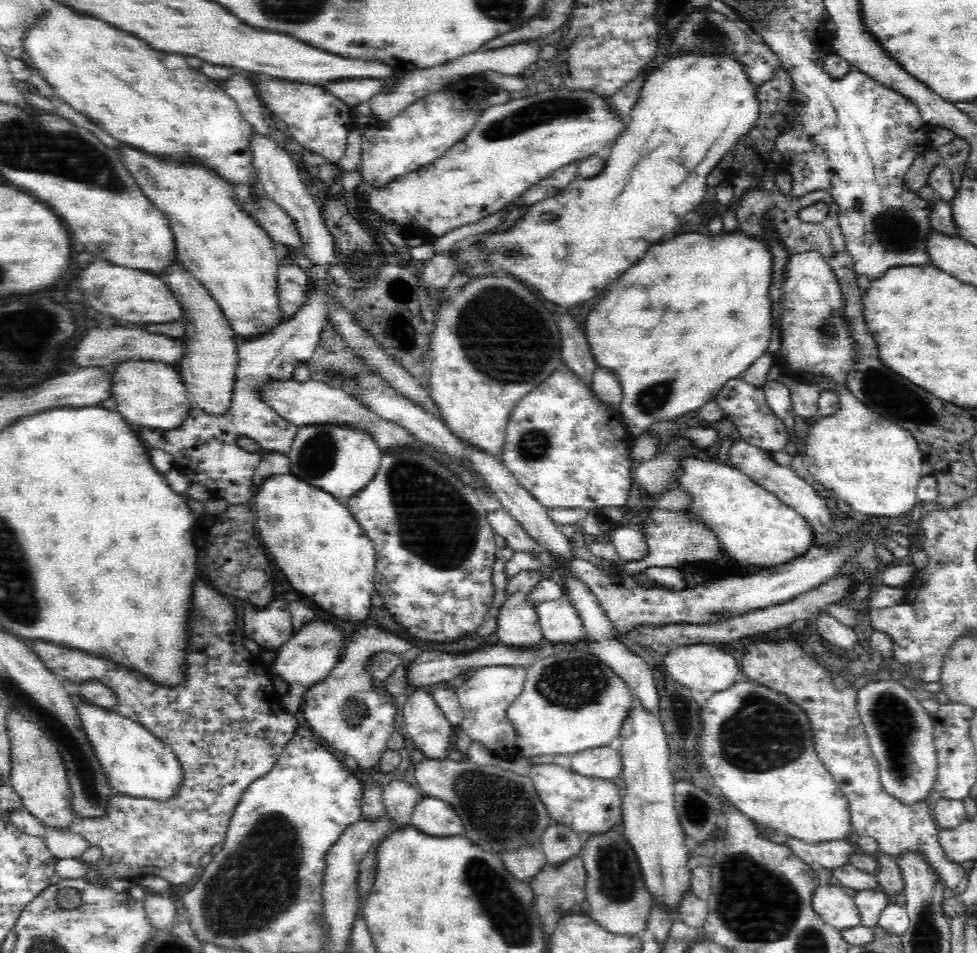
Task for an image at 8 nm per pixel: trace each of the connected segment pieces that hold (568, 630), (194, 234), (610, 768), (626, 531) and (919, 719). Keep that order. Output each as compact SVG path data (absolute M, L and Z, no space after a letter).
M563 595L556 600L536 603L542 636L552 645L576 645L586 636L586 627L570 599Z
M120 144L116 153L152 205L168 220L174 234L177 263L196 277L218 302L226 320L232 324L233 334L250 336L276 329L280 324L276 276L282 261L280 256L276 256L276 246L272 238L247 214L247 210L244 210L236 196L236 186L230 186L228 181L222 182L222 177L218 178L218 173L210 174L210 169L202 170L202 165L178 166L176 161L162 162L162 157L154 158L152 154L142 154L140 150L130 148L130 145Z
M610 747L588 749L571 756L571 769L578 774L617 780L622 772L622 758Z
M623 522L610 531L611 543L624 561L640 560L649 553L646 533L633 524Z
M893 679L870 681L856 691L856 706L869 738L869 746L879 763L881 785L888 794L904 803L926 800L934 790L938 770L934 745L935 718L909 691L908 684L902 685Z

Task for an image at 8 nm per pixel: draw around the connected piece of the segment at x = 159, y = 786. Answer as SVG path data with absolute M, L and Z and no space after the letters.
M78 697L76 702L88 743L94 748L94 755L116 793L156 801L169 800L177 793L183 781L183 770L169 745L142 723L122 717L115 709L102 710L98 705L78 701Z

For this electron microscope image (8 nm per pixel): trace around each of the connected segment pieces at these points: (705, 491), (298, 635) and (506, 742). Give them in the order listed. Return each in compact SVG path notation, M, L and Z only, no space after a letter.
M686 457L681 467L684 474L680 476L678 488L688 492L692 498L688 511L693 512L701 524L713 530L722 552L731 562L739 566L766 568L800 557L813 546L814 529L810 528L808 521L798 514L795 508L788 506L775 494L753 482L741 470L717 459L702 460L696 457Z
M310 621L304 623L281 647L276 649L273 663L267 666L269 672L280 676L290 685L286 695L278 697L284 711L298 715L303 706L306 693L322 682L325 676L337 665L340 648L344 644L344 632L336 622Z
M485 666L475 669L474 675L468 675L464 683L457 688L459 704L463 711L463 720L458 726L473 741L478 741L499 759L518 756L516 748L517 732L507 719L507 711L525 688L527 672L517 666Z

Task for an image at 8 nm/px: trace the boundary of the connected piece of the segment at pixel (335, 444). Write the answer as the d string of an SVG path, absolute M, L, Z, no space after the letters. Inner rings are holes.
M304 425L299 427L288 452L290 473L338 500L352 498L368 482L372 482L381 464L382 449L370 433L350 425Z

